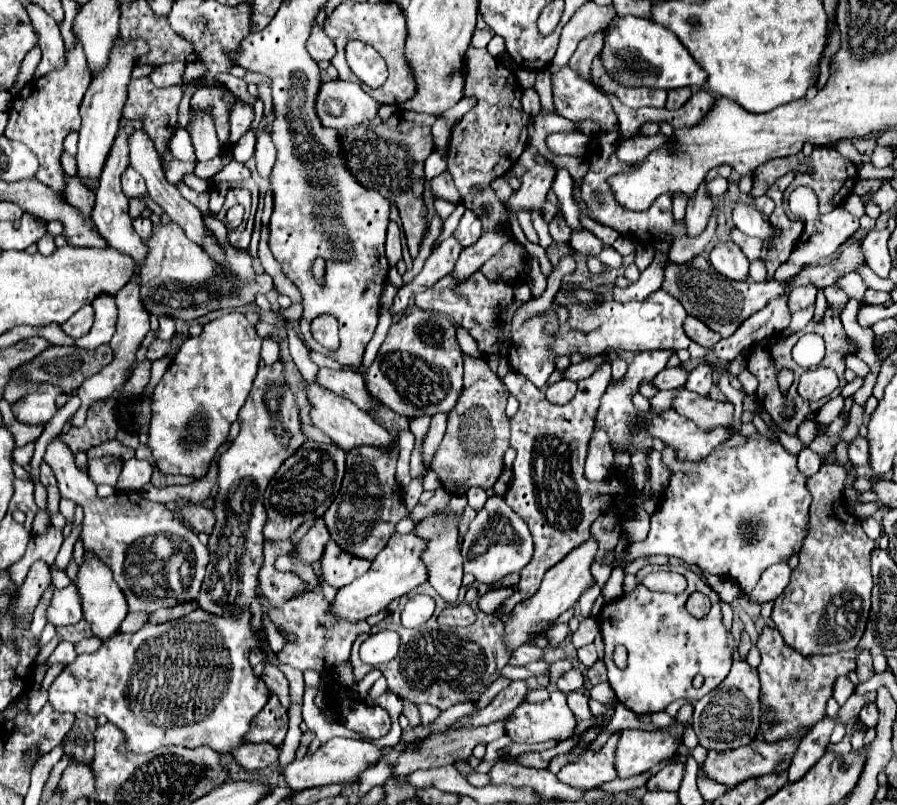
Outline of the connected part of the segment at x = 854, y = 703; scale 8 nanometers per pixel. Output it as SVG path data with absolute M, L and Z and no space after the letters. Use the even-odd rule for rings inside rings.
M867 692L867 694L863 694L863 696L853 694L853 696L839 708L839 720L841 720L843 724L849 724L853 718L857 718L859 710L861 710L865 704L873 702L873 700L875 700L875 692Z

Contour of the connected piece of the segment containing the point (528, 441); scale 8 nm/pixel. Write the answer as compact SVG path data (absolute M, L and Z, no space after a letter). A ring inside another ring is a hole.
M609 364L601 366L591 378L579 380L579 390L577 390L575 398L565 406L555 406L555 404L547 402L545 394L537 386L533 386L523 374L509 372L501 380L509 388L509 392L519 400L519 412L511 420L511 442L509 442L509 446L515 448L517 456L513 462L513 482L509 486L509 492L505 494L505 500L527 522L531 536L533 536L533 542L535 542L535 554L533 554L531 562L527 564L527 568L521 570L521 580L519 580L517 588L495 610L497 614L509 614L517 602L527 600L537 592L537 588L543 580L543 574L551 566L561 562L573 548L577 548L579 544L583 544L591 538L589 528L591 528L595 518L599 518L601 514L613 514L617 518L623 518L627 514L629 492L627 492L625 478L617 472L613 472L611 476L607 476L607 480L601 480L601 482L589 482L585 478L585 472L583 472L587 444L589 444L591 428L593 428L593 414L595 414L595 408L599 408L599 400L601 400L603 392L607 390L607 384L611 382L611 366Z

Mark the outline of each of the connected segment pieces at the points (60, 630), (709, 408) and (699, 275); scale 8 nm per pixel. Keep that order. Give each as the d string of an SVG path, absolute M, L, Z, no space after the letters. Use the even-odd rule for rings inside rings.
M81 620L77 624L71 624L71 626L57 626L57 634L61 636L61 640L69 640L73 644L77 644L83 638L93 636L93 632L91 632L91 628L89 628L89 624L85 620Z
M679 388L671 408L693 420L703 430L713 430L717 426L731 426L733 424L733 404L731 402L715 402L711 398L697 396L695 392L689 392L685 388Z
M697 256L685 264L667 262L665 266L665 280L663 290L667 290L671 296L675 296L687 310L689 316L699 318L703 324L707 324L711 330L715 330L721 338L729 338L747 316L761 310L769 300L781 296L785 292L785 284L779 284L775 280L771 282L733 282L721 276L709 260Z

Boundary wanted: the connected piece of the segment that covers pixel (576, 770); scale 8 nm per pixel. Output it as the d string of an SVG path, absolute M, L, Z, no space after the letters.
M613 734L605 746L601 746L597 752L591 754L585 752L581 758L565 764L559 770L559 780L571 788L597 788L605 782L615 780L615 768L613 768L613 758L615 758L615 744L619 740L619 734Z

